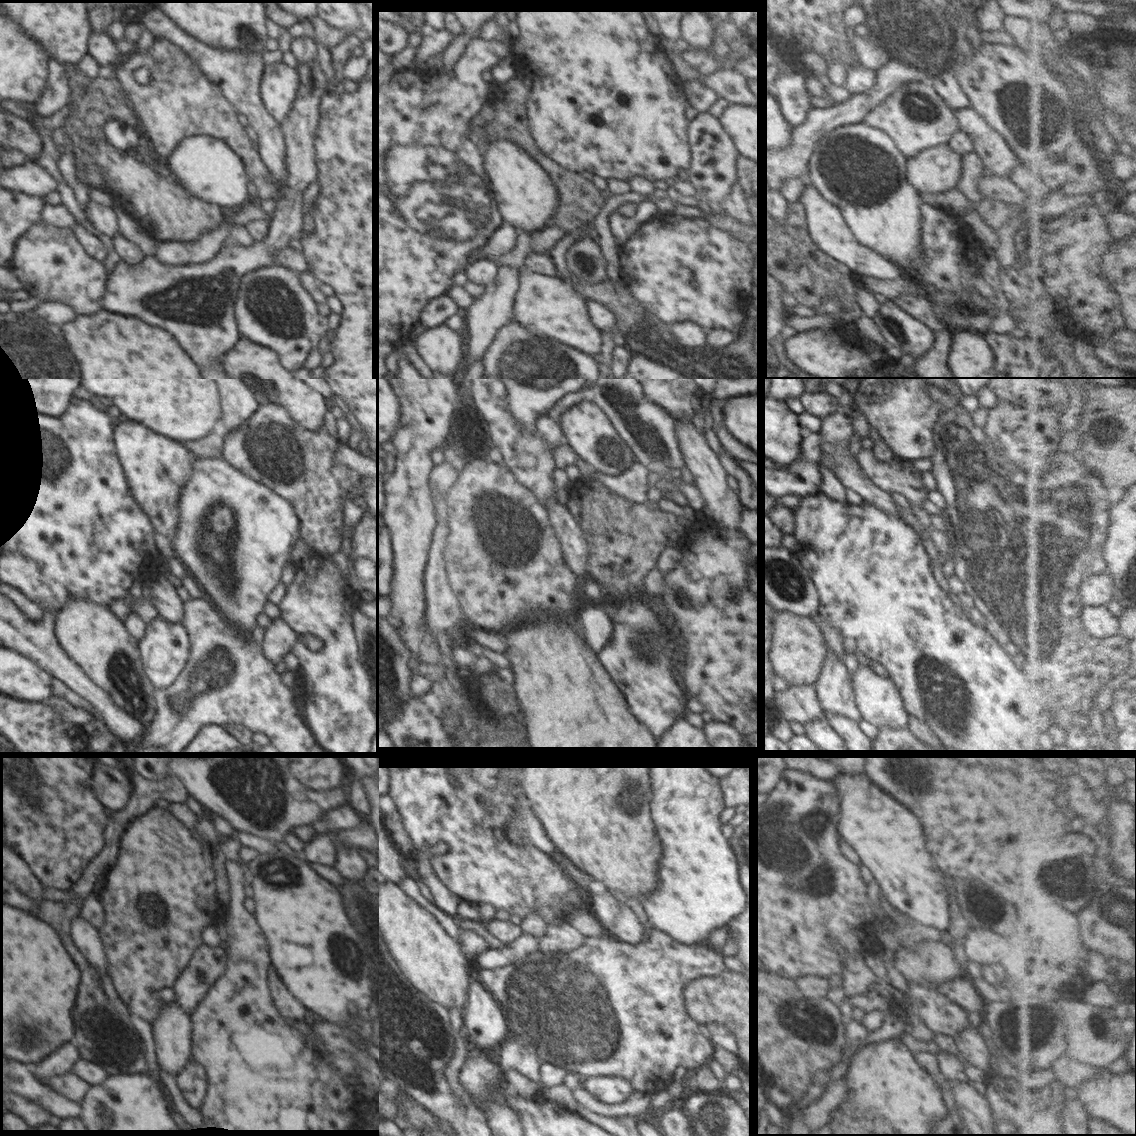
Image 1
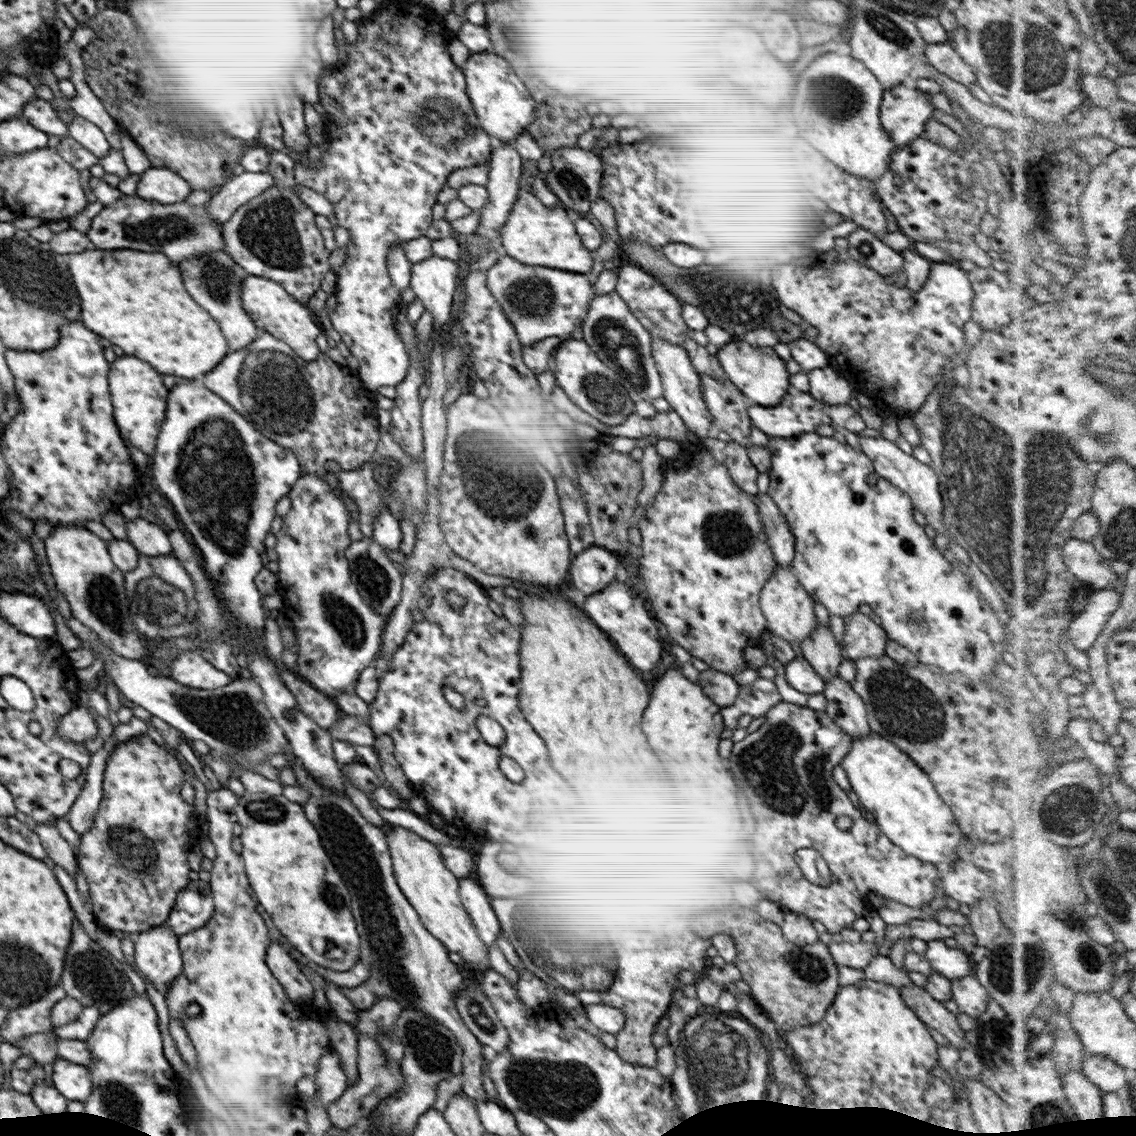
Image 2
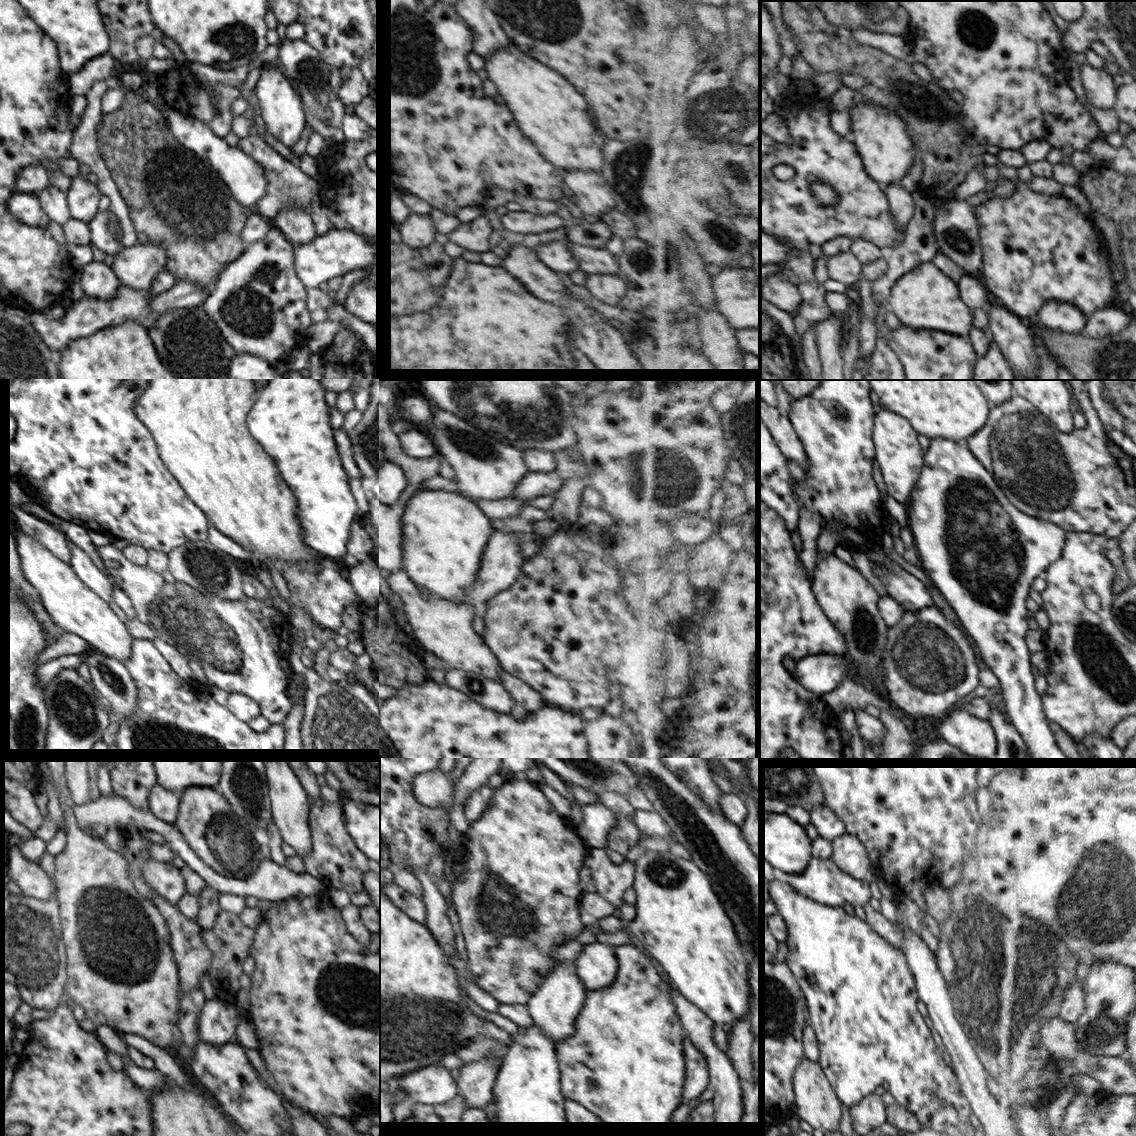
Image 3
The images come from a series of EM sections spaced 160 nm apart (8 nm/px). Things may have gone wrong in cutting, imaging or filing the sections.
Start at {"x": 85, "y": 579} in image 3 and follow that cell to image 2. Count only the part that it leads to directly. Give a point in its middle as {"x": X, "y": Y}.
{"x": 479, "y": 905}

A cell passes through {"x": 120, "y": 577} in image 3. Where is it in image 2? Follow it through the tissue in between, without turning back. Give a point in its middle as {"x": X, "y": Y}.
{"x": 497, "y": 882}

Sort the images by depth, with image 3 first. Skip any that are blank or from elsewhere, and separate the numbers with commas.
3, 2, 1

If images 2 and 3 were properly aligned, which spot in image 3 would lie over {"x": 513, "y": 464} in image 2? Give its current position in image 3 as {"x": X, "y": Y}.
{"x": 134, "y": 917}

